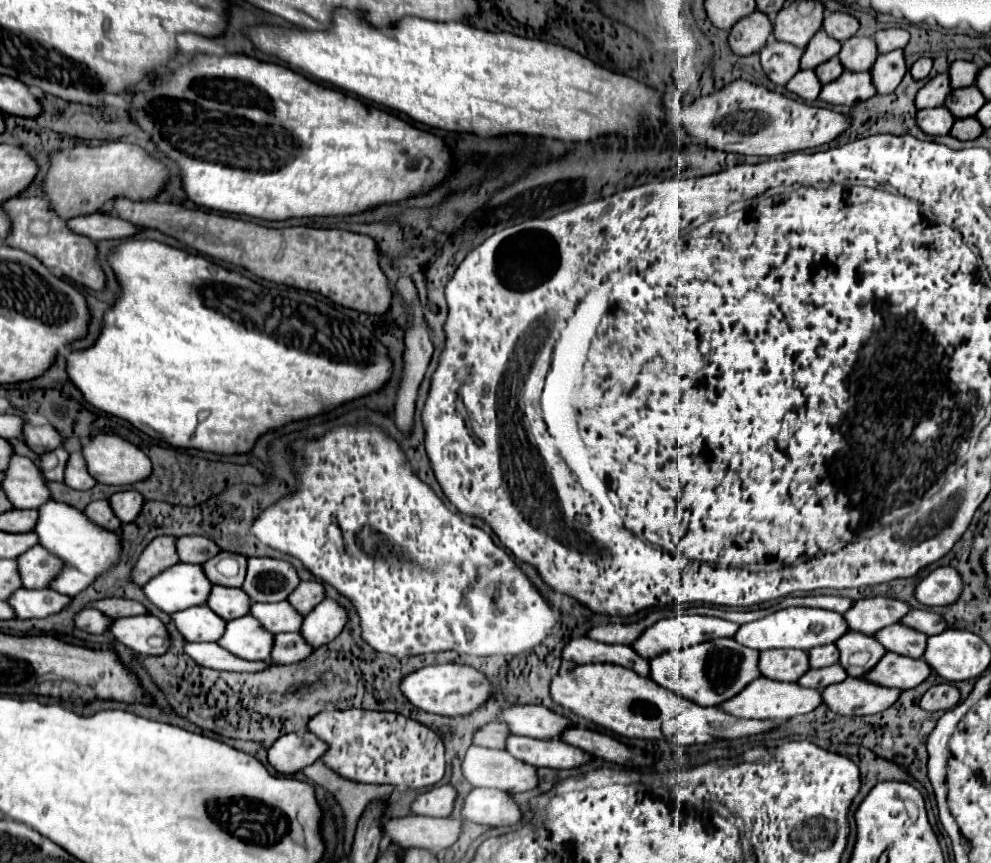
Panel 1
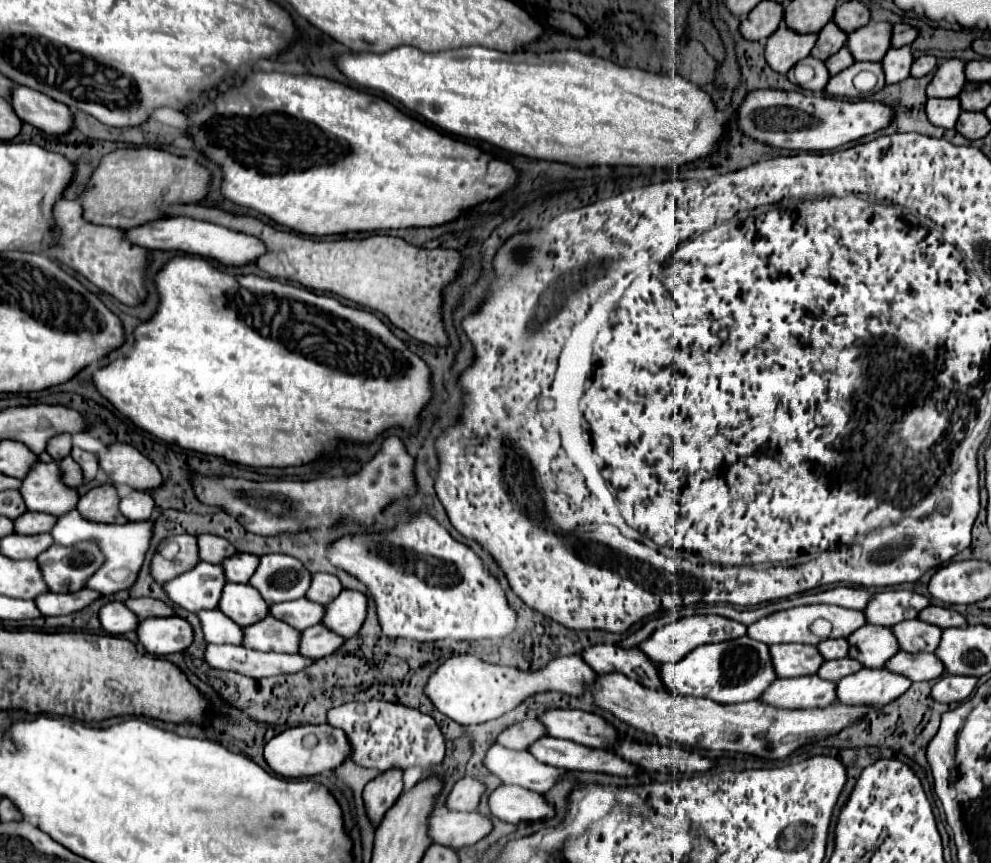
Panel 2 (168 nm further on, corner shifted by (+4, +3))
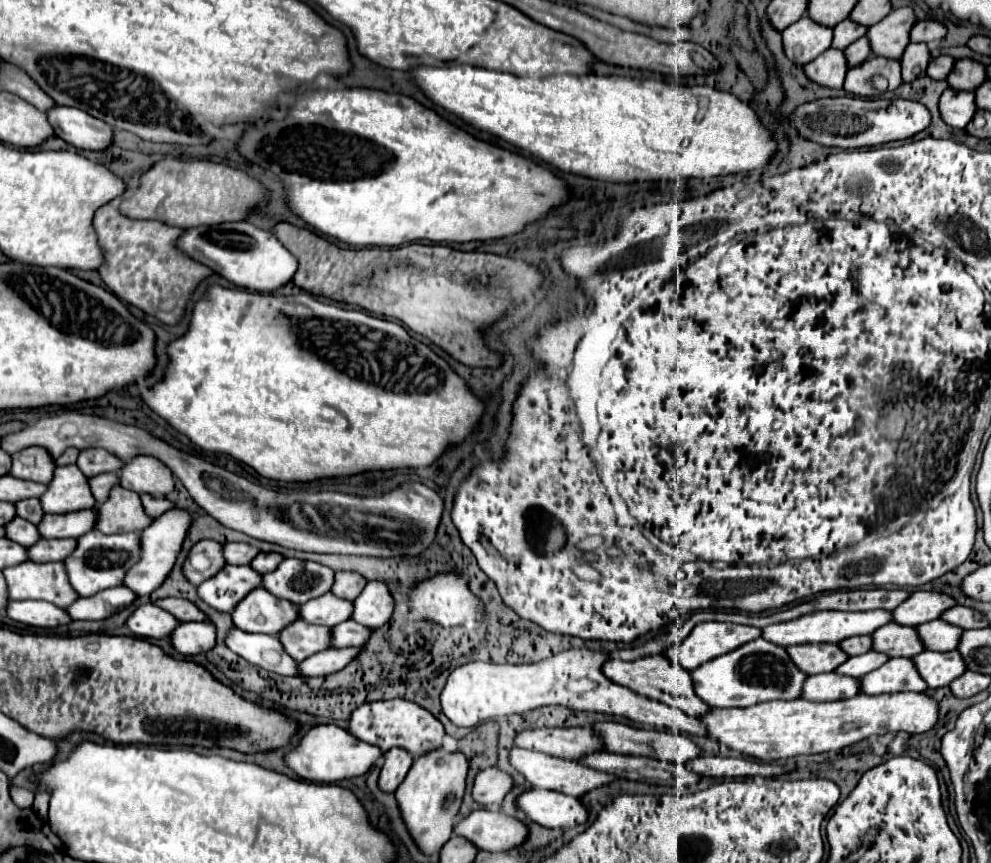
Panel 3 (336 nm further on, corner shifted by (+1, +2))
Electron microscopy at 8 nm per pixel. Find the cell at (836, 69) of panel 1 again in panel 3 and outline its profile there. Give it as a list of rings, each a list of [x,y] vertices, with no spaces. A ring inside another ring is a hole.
[[[867,36],[855,40],[853,44],[849,44],[849,46],[845,48],[845,56],[847,56],[847,60],[849,60],[849,68],[863,64],[871,54],[873,54],[873,52],[871,52],[871,46],[869,46]]]

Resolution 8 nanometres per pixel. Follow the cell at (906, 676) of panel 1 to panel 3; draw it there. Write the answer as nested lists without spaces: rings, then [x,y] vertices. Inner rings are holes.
[[[925,650],[913,658],[917,664],[923,680],[929,688],[943,688],[949,686],[955,678],[959,678],[967,666],[959,652],[931,652]]]

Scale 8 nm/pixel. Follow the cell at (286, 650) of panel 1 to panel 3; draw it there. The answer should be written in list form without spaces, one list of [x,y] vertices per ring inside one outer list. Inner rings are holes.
[[[347,620],[343,624],[337,624],[333,628],[333,646],[335,648],[345,648],[345,646],[363,646],[369,636],[371,636],[371,628],[357,624],[355,620]]]

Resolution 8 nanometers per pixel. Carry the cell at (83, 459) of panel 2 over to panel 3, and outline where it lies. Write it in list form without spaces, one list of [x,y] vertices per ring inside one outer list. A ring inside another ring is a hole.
[[[89,448],[89,450],[83,450],[79,454],[77,466],[81,468],[81,472],[87,478],[93,478],[93,476],[99,476],[99,474],[105,474],[105,472],[117,472],[117,470],[121,470],[123,462],[117,456],[113,456],[111,452],[107,452],[107,450]]]

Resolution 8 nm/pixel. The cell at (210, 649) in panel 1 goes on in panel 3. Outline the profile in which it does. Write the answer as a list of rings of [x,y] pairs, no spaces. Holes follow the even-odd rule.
[[[331,648],[329,652],[319,652],[299,662],[299,672],[303,676],[327,676],[343,670],[363,648]]]

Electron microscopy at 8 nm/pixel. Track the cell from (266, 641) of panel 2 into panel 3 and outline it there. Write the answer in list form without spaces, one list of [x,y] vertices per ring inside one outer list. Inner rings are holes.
[[[297,620],[279,634],[279,640],[287,648],[287,654],[301,662],[317,652],[331,648],[331,628]]]

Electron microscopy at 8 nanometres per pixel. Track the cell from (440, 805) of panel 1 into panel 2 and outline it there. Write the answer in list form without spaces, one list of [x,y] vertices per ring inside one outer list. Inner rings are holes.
[[[462,777],[454,783],[452,791],[448,793],[446,807],[450,811],[474,811],[480,795],[484,793],[484,785],[472,777]]]

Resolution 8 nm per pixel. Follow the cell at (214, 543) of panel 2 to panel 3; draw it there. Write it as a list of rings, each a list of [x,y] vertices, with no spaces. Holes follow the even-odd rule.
[[[243,542],[225,544],[225,560],[227,564],[251,564],[251,560],[259,554],[259,548]]]

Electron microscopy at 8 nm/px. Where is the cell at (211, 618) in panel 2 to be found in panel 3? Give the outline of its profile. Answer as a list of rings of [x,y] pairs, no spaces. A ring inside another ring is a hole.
[[[233,628],[227,636],[227,646],[247,662],[267,672],[277,672],[281,676],[299,676],[297,662],[285,652],[279,636],[249,634]]]

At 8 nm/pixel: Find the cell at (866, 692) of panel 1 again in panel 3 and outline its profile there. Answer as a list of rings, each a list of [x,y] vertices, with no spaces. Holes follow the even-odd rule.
[[[891,658],[887,664],[877,668],[875,672],[869,672],[867,676],[861,678],[863,682],[863,692],[865,694],[893,694],[893,692],[903,692],[903,690],[913,690],[913,692],[925,692],[927,682],[919,676],[919,670],[911,658]]]

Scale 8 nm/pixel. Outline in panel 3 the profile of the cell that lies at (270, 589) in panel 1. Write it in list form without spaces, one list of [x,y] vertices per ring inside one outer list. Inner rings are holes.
[[[285,558],[277,570],[263,576],[263,586],[293,604],[305,604],[331,590],[335,572],[317,562]]]

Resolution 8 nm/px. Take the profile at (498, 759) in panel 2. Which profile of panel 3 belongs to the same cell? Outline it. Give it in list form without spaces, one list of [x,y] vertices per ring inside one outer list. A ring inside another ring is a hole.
[[[513,748],[511,750],[511,764],[527,778],[527,782],[531,786],[545,788],[545,790],[557,790],[557,792],[563,792],[563,794],[569,794],[569,796],[577,796],[577,798],[615,780],[615,776],[611,776],[607,772],[593,770],[593,768],[581,764],[581,762],[549,756],[549,754],[535,752],[535,750],[523,750],[523,748]]]

